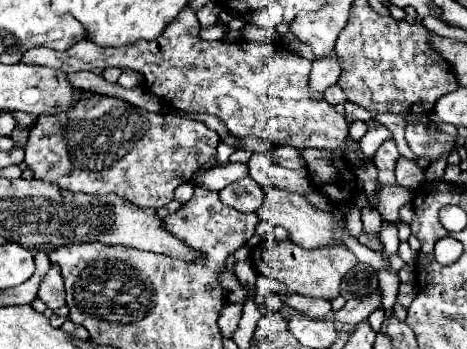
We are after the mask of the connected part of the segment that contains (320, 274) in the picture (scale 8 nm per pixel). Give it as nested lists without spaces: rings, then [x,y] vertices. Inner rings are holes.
[[[272,227],[262,242],[251,248],[251,262],[259,274],[283,282],[289,293],[331,301],[339,296],[339,284],[343,276],[357,264],[357,258],[343,244],[303,250],[291,240],[277,241],[274,239]]]

